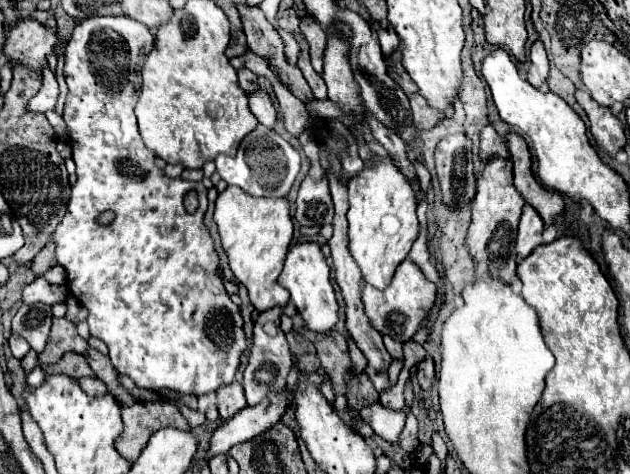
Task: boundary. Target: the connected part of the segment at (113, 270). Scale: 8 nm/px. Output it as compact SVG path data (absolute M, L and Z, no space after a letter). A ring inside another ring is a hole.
M94 16L94 18L86 18L82 22L76 24L72 38L66 46L66 64L64 64L64 78L68 84L68 96L66 96L66 104L64 104L64 122L68 128L68 142L72 148L72 158L76 162L76 184L72 186L72 198L68 202L68 210L62 218L62 222L58 224L58 228L52 232L52 240L56 244L56 264L62 266L66 270L68 276L68 288L72 290L74 298L80 300L80 304L84 308L88 308L88 326L90 326L90 336L100 338L106 346L108 346L108 356L114 364L114 368L120 374L126 374L134 380L136 386L140 388L148 388L148 390L156 390L156 388L168 388L180 394L206 394L206 392L216 392L218 388L226 386L228 382L234 382L234 374L238 370L240 364L240 356L246 348L246 336L244 336L244 320L240 314L240 308L230 300L230 294L224 288L222 278L218 276L218 254L214 250L214 242L208 228L204 228L202 216L206 212L208 206L208 198L206 198L206 188L202 182L190 182L190 180L182 180L182 178L168 178L164 174L164 170L160 170L156 166L156 156L150 148L146 148L146 144L142 142L140 134L138 134L138 126L136 126L136 116L134 116L134 106L138 100L138 92L140 92L140 68L142 68L142 60L144 56L152 50L154 46L154 34L148 30L148 26L126 18L126 16ZM188 190L198 190L200 196L200 208L198 214L188 214L184 210L184 194ZM104 212L112 212L114 220L110 224L98 224L94 218L98 218Z

